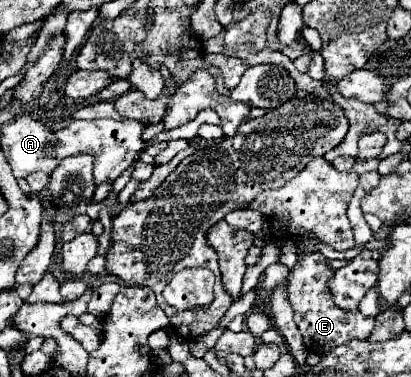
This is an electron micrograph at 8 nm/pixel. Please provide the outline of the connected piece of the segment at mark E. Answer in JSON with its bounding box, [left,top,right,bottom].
[288,253,374,355]

